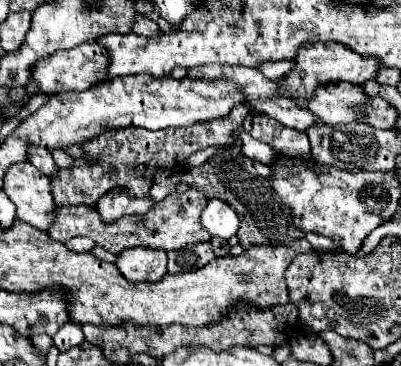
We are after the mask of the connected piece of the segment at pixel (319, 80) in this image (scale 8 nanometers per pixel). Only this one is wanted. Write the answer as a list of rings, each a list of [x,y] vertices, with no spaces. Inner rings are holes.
[[[311,42],[307,46],[299,48],[293,60],[295,60],[293,70],[287,72],[285,76],[281,76],[281,80],[279,80],[279,94],[289,100],[311,100],[315,88],[321,84],[331,84],[331,82],[341,82],[341,80],[367,82],[367,80],[375,78],[377,68],[379,68],[379,62],[375,58],[361,58],[359,54],[355,54],[353,50],[349,50],[347,46],[341,46],[337,42],[331,42],[331,44]]]

